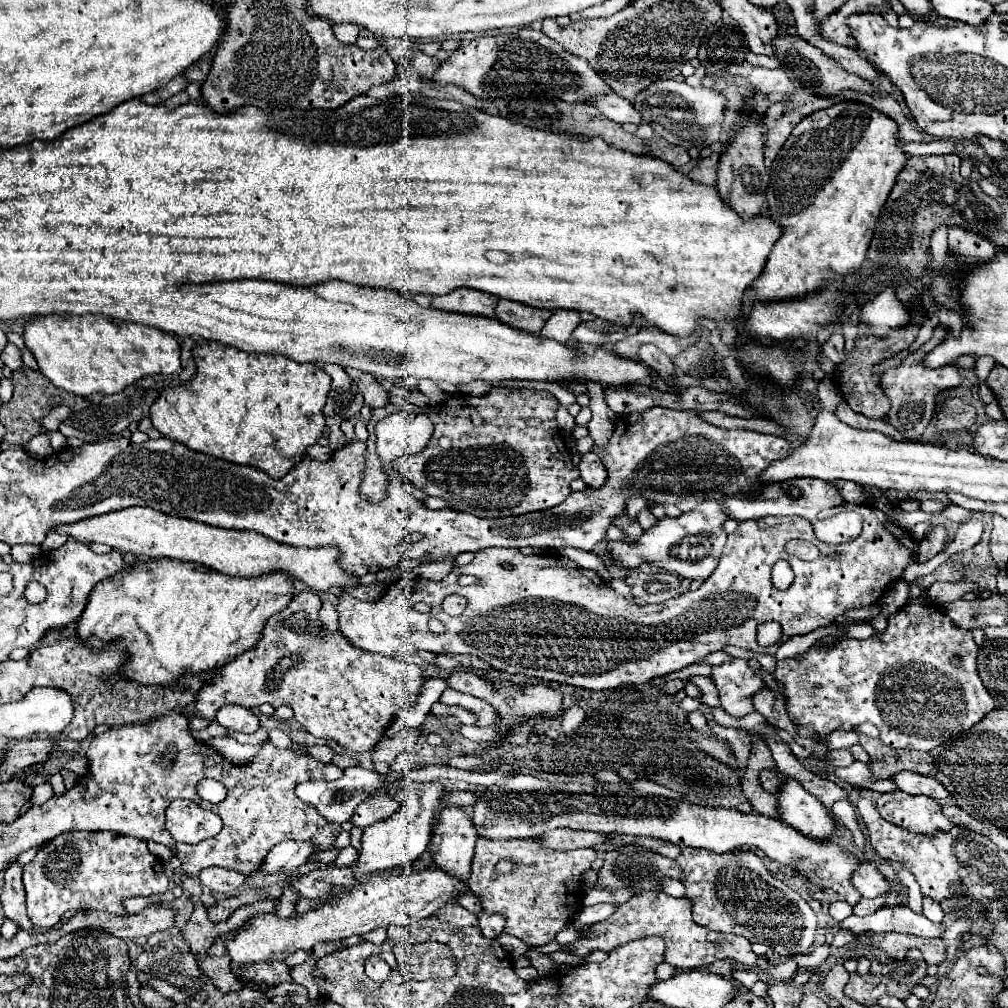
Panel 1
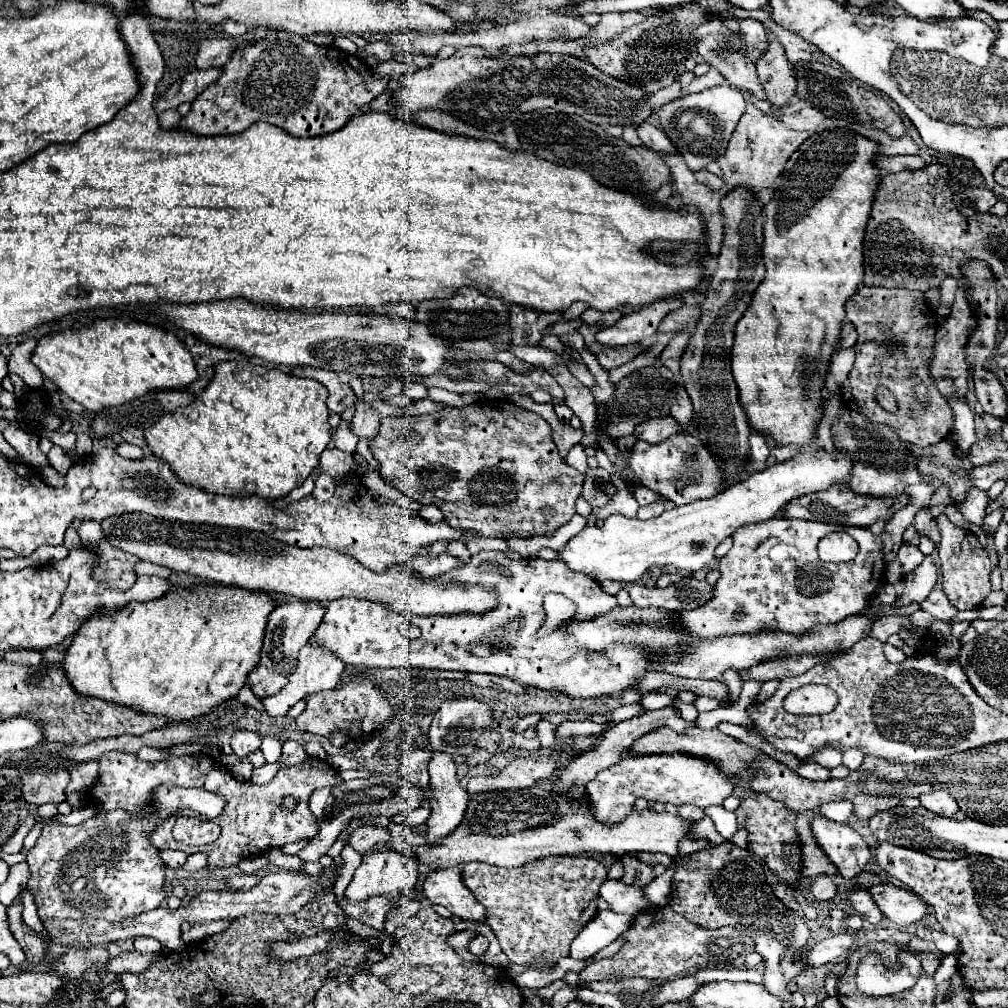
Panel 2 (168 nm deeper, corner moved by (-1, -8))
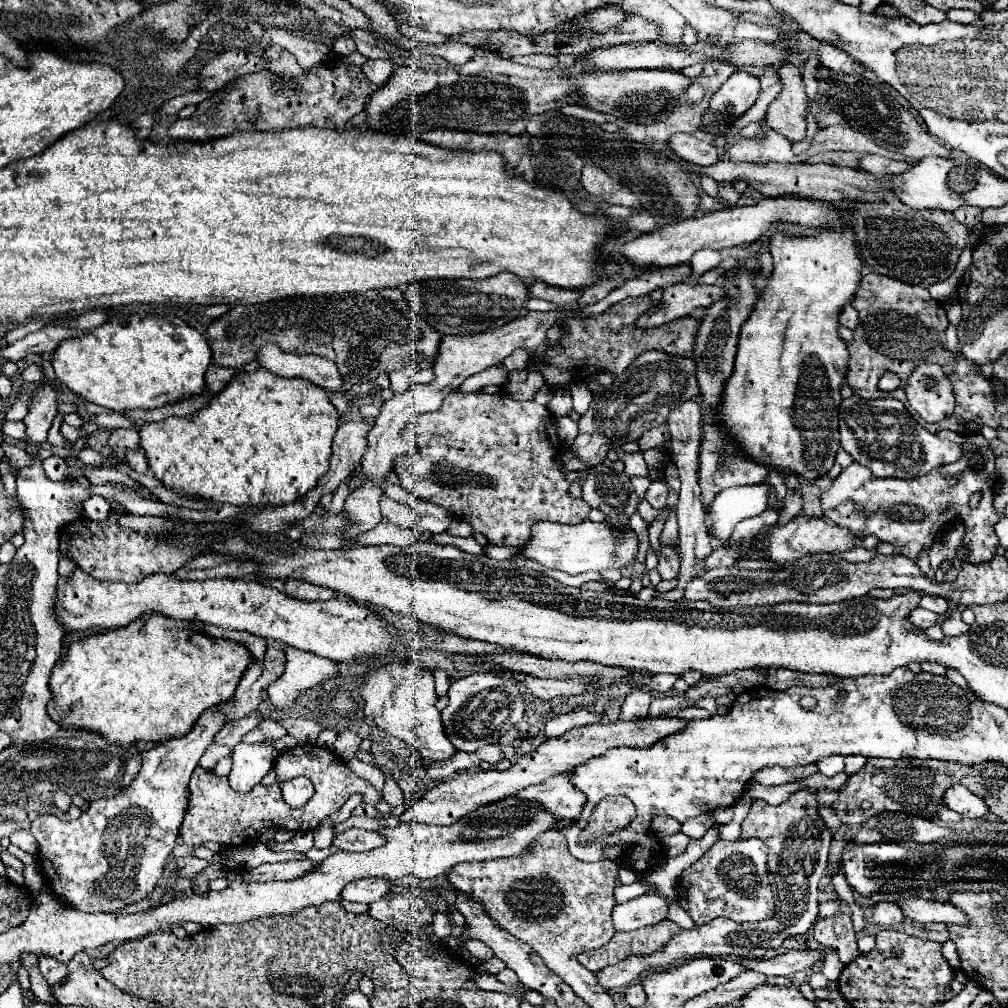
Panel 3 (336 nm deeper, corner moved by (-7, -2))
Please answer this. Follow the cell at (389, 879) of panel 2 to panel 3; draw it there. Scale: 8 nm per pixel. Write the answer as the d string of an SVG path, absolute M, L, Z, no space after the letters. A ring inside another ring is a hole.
M357 879L353 883L349 883L349 887L345 887L345 891L341 893L343 899L347 901L357 901L357 903L373 903L379 901L381 897L385 897L393 887L393 881L389 879Z

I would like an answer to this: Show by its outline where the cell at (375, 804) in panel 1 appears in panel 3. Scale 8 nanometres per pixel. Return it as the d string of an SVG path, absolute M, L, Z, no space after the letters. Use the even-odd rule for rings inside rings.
M349 829L333 839L333 845L337 845L343 851L371 851L375 847L385 845L385 837L379 831L367 831L367 829Z

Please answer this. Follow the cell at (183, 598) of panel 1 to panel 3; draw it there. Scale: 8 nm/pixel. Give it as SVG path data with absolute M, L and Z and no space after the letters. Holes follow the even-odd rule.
M149 613L125 627L107 629L73 643L67 657L53 667L49 681L53 697L47 711L63 729L97 731L127 751L139 739L163 741L167 737L181 737L189 733L203 711L235 695L241 677L251 665L251 659L253 655L243 643L233 639L217 639L203 631L195 631L189 621Z

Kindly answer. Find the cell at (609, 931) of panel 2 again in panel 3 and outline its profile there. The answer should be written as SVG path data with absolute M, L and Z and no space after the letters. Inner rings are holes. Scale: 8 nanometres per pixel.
M645 893L623 905L615 905L611 919L615 931L635 931L667 917L667 901L655 893Z

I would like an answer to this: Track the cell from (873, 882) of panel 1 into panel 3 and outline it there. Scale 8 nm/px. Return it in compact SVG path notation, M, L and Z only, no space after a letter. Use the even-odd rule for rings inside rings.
M901 897L897 901L903 915L915 923L957 923L965 925L965 915L951 903L941 903L923 897Z

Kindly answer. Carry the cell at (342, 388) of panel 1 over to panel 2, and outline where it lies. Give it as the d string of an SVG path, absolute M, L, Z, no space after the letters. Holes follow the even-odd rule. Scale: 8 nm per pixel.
M295 367L289 371L295 377L311 377L323 383L329 391L327 397L327 407L331 413L343 413L347 407L355 403L355 393L351 391L349 385L343 385L337 377L337 373L325 371L325 369L311 369L311 367Z

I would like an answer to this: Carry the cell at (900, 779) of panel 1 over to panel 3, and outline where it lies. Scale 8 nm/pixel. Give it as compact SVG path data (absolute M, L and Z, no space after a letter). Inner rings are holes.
M951 785L943 795L943 803L967 819L981 819L987 815L985 803L963 785Z

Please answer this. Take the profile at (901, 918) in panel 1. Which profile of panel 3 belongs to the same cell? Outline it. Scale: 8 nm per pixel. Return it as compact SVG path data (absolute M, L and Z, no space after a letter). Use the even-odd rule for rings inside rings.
M797 949L797 951L787 951L783 955L775 955L767 961L743 961L743 965L763 975L791 975L797 971L811 969L813 965L823 961L823 955L825 953L817 949Z

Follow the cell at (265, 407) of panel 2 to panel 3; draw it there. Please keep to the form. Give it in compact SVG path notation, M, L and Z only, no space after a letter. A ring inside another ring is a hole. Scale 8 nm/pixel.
M265 367L253 371L241 369L229 385L217 393L207 407L185 417L167 417L157 423L145 423L139 429L141 449L147 455L149 469L165 487L189 497L203 497L215 503L231 503L239 507L251 505L285 505L305 495L317 479L327 471L331 457L331 441L339 427L339 413L329 393L301 377L277 377Z

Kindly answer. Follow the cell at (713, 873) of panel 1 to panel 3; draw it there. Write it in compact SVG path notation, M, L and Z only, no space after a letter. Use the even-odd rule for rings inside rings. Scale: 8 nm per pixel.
M719 839L703 857L705 865L691 865L681 873L677 897L681 907L697 923L715 917L729 917L737 923L757 922L776 915L776 906L767 879L767 847L759 839L723 841Z

